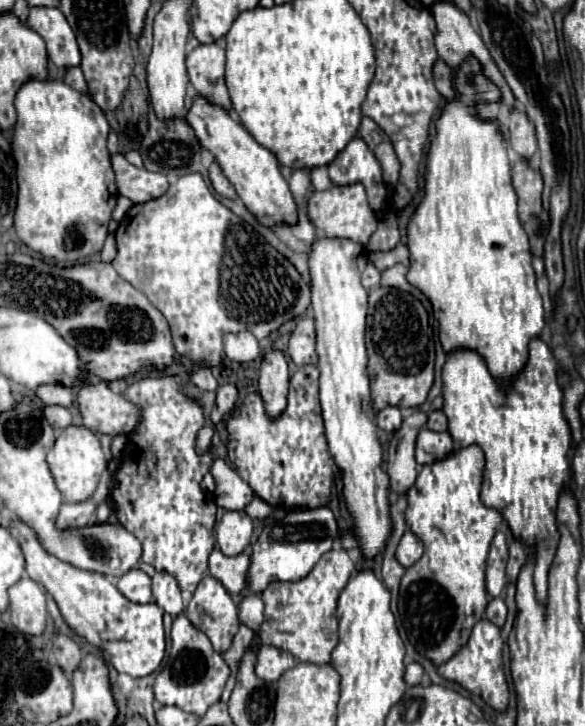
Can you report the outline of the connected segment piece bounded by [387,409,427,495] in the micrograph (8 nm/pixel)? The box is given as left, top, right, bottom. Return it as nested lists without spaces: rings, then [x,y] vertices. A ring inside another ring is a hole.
[[[415,409],[411,415],[403,419],[401,429],[389,441],[387,475],[391,479],[391,491],[395,491],[397,495],[405,493],[417,479],[415,441],[425,423],[427,423],[427,413]]]

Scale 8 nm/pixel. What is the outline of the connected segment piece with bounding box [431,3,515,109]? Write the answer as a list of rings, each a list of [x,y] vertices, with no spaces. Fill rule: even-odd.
[[[435,3],[431,7],[431,13],[437,21],[437,39],[435,39],[435,45],[437,45],[437,53],[439,53],[439,59],[445,61],[451,69],[459,69],[461,63],[465,63],[469,57],[475,57],[477,63],[481,65],[481,73],[493,83],[499,87],[501,91],[501,103],[505,103],[509,109],[515,107],[515,99],[513,99],[513,93],[509,91],[509,85],[505,83],[505,79],[501,79],[501,71],[497,71],[497,65],[493,63],[493,59],[489,59],[489,51],[485,51],[485,43],[481,43],[481,35],[477,35],[477,29],[471,25],[469,17],[459,11],[453,3]]]

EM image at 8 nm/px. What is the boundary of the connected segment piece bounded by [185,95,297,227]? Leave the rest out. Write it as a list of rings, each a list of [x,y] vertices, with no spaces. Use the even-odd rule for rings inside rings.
[[[195,95],[191,107],[187,109],[185,119],[193,129],[199,145],[213,153],[221,171],[233,183],[237,195],[243,199],[245,207],[259,219],[259,223],[271,227],[275,223],[297,221],[297,205],[289,191],[287,181],[281,175],[277,157],[269,149],[259,145],[251,137],[251,133],[239,121],[235,121],[235,117],[229,111],[217,107],[215,103],[205,103],[201,95]]]

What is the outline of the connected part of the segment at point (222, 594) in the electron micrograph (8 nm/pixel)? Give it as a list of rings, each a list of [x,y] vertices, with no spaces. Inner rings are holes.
[[[211,575],[203,577],[197,585],[187,605],[187,617],[199,631],[209,637],[217,653],[225,653],[229,649],[233,635],[239,629],[237,605],[221,581],[213,579]]]

